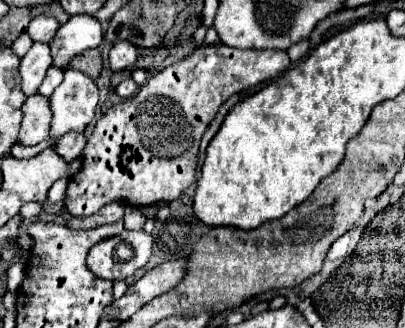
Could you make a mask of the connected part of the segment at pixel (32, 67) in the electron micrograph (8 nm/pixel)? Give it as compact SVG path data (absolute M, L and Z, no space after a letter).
M34 42L28 54L22 58L20 64L20 76L22 76L22 90L26 96L32 96L38 92L38 86L44 80L46 70L52 64L50 46L44 42Z

